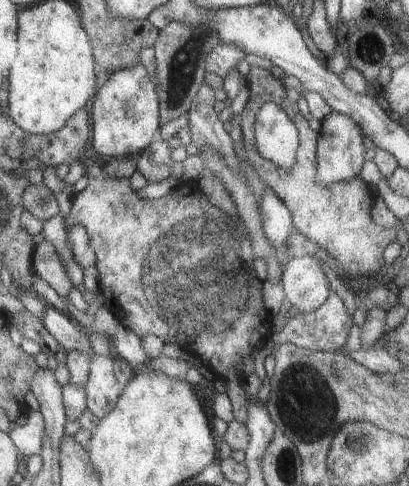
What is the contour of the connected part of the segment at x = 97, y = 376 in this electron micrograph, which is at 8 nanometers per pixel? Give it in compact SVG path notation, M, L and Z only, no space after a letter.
M111 351L111 353L105 356L94 354L88 365L88 374L83 386L85 391L86 410L89 413L93 413L93 415L98 418L107 415L107 413L113 409L113 405L115 405L122 390L123 385L119 384L117 380L115 380L115 377L113 377L114 361L115 356Z

